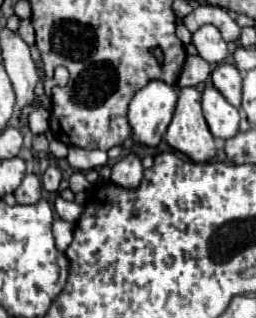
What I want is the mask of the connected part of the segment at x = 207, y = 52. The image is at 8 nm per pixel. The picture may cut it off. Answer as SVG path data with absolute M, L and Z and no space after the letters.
M204 24L200 26L194 36L192 36L192 44L196 46L198 54L208 62L208 64L220 64L224 62L224 58L228 56L228 46L222 40L220 32L216 26L212 24Z

